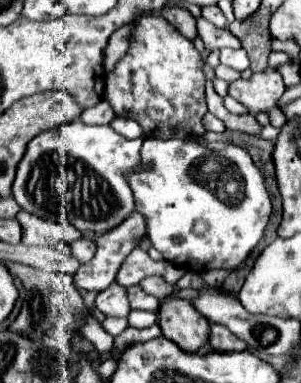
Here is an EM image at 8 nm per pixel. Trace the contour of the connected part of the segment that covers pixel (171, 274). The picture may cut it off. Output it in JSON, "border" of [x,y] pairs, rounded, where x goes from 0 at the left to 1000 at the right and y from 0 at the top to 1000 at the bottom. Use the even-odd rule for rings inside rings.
{"border":[[[458,650],[419,671],[419,687],[405,687],[385,739],[412,744],[412,749],[439,749],[439,744],[458,744],[485,723],[525,718],[525,723],[538,723],[578,744],[611,713],[618,708],[605,697],[585,697],[578,687],[558,687],[545,676],[512,681],[485,655]]]}

